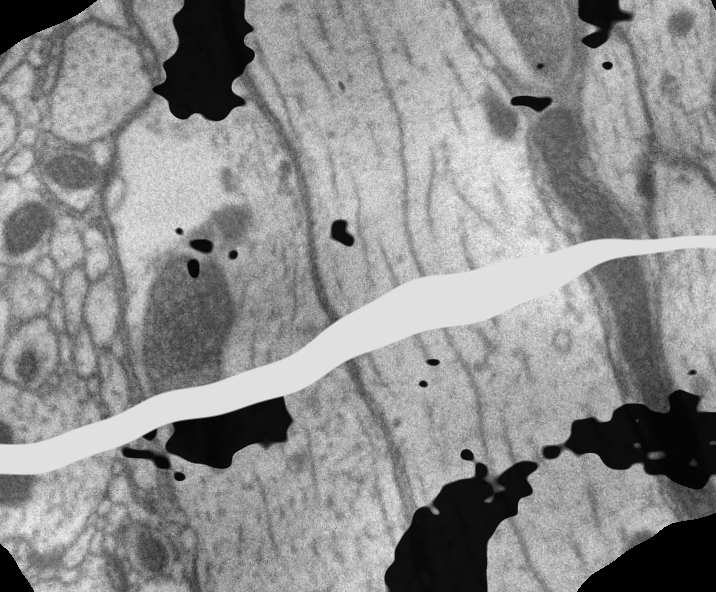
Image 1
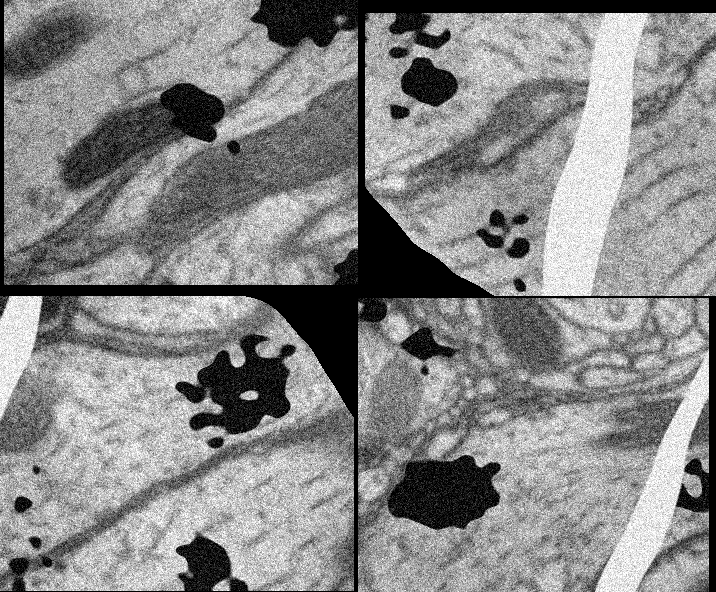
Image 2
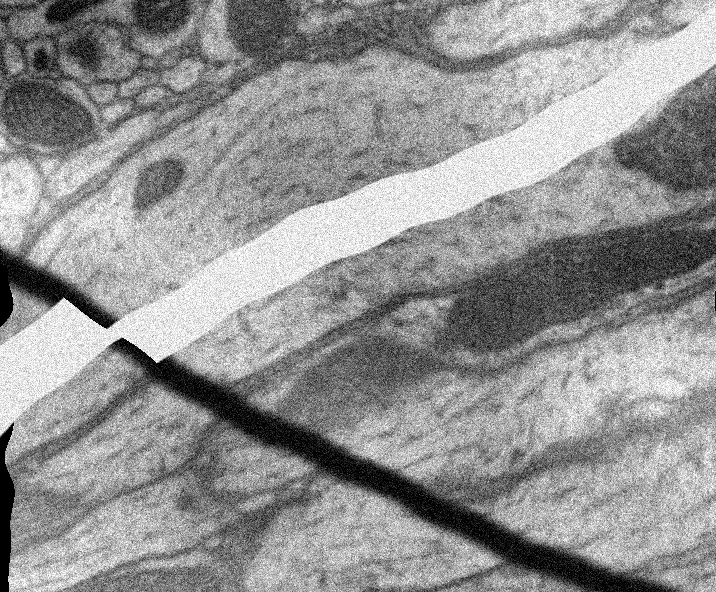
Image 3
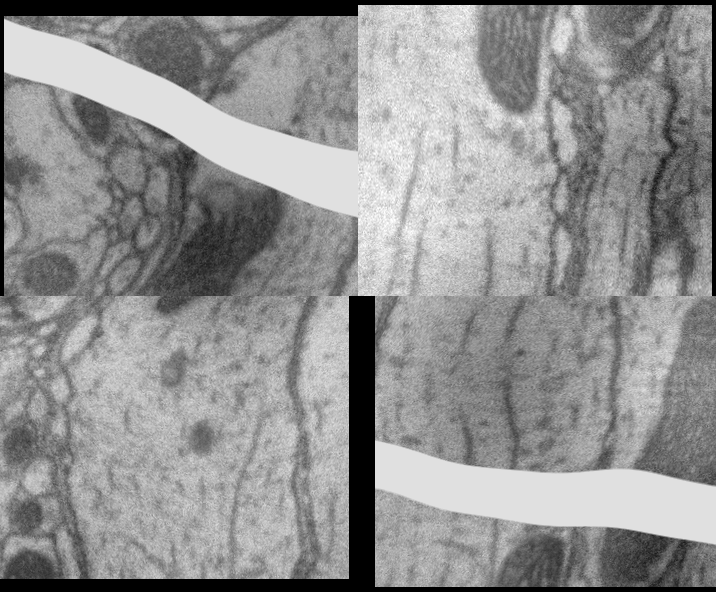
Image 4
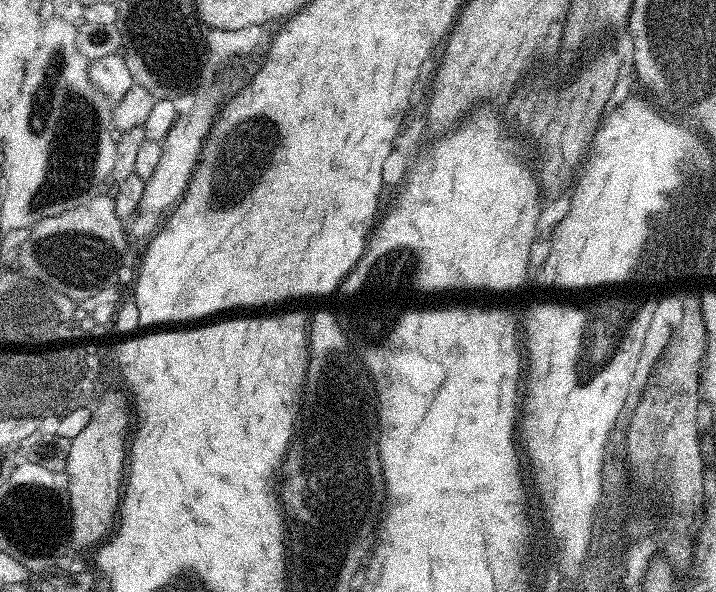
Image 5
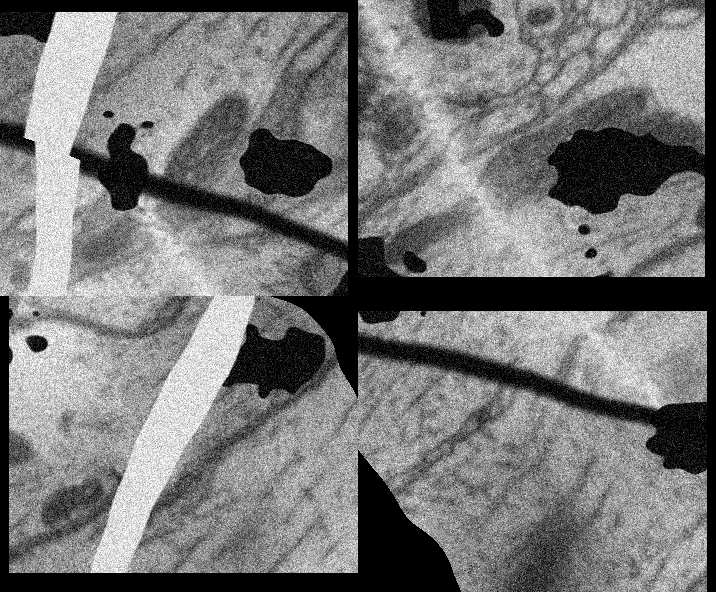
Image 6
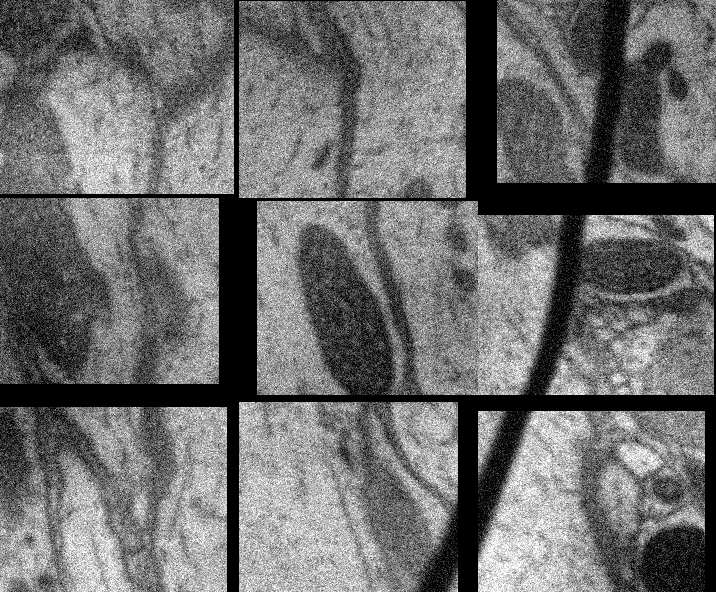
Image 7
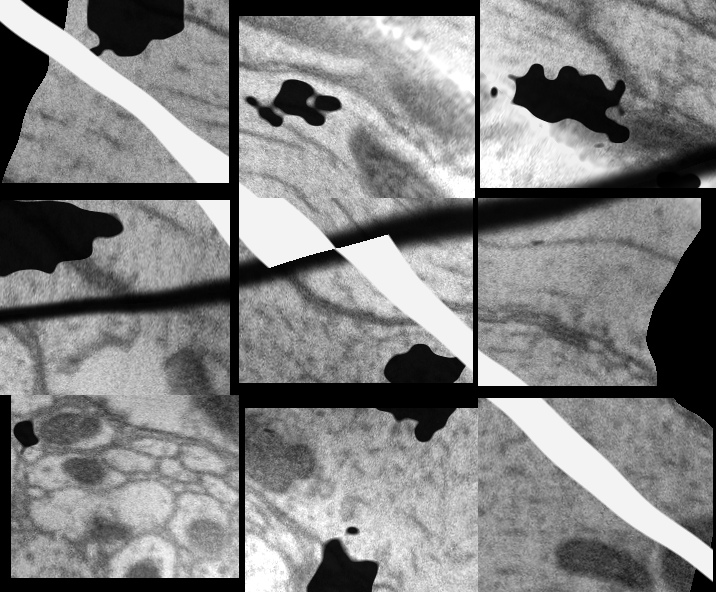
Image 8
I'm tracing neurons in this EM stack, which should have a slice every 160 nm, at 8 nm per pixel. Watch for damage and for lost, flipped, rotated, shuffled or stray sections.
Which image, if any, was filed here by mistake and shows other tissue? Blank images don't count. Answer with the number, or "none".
none

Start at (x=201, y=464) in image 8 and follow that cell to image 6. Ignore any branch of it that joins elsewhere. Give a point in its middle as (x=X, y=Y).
(x=571, y=73)

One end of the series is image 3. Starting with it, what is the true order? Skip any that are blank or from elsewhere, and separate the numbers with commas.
3, 5, 7, 2, 4, 8, 1, 6

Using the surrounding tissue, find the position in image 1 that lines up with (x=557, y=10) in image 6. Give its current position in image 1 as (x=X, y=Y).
(x=31, y=333)

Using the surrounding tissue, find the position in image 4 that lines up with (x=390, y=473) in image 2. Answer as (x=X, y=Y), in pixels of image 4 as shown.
(x=48, y=448)

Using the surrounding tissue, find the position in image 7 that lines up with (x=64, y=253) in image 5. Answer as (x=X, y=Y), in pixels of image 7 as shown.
(x=632, y=260)

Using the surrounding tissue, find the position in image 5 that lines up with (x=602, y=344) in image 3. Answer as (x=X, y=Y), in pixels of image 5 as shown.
(x=416, y=516)

